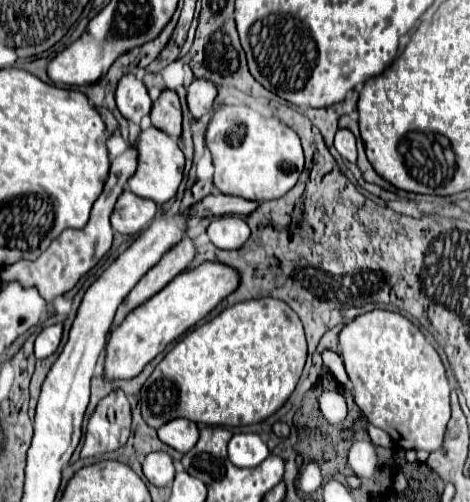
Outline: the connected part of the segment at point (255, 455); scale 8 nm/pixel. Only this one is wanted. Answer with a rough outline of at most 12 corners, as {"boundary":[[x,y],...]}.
{"boundary":[[235,433],[229,459],[237,467],[255,467],[269,449],[255,433]]}

